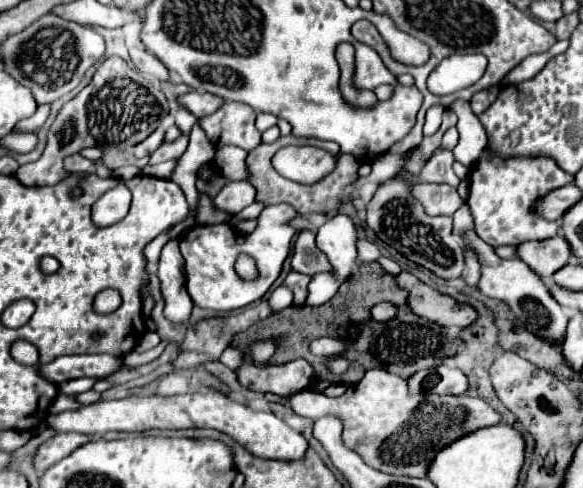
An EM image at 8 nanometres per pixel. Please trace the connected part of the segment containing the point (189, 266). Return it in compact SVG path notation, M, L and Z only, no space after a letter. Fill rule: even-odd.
M285 205L283 215L279 215L279 211L277 209L273 211L273 209L275 207L271 207L269 223L259 223L257 229L249 235L237 233L229 223L219 223L219 225L195 225L179 239L181 255L185 259L187 291L195 307L225 313L225 311L235 311L249 303L255 303L267 293L267 289L279 277L283 261L291 251L295 229L287 225L287 221L297 215L291 205ZM241 253L247 253L255 259L255 265L259 271L255 279L243 279L235 271L235 263Z

